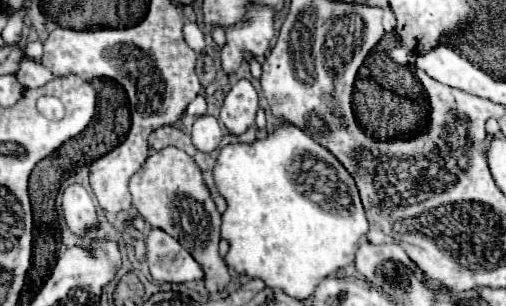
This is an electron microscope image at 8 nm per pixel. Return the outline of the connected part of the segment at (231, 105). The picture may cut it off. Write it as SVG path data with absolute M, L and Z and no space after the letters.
M239 80L225 96L219 120L229 128L231 134L239 136L255 124L255 112L259 108L257 90L249 80Z

